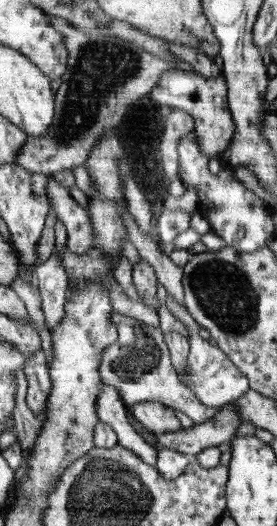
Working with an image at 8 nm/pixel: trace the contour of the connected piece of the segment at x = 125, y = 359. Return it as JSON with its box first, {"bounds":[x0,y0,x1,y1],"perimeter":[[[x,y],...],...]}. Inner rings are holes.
{"bounds":[100,313,219,425],"perimeter":[[[115,313],[112,315],[112,322],[118,328],[118,340],[106,349],[100,372],[103,382],[117,389],[128,407],[138,403],[159,402],[174,410],[181,410],[195,425],[205,424],[219,412],[219,408],[205,407],[195,394],[182,384],[161,329],[147,326],[133,317]]]}

